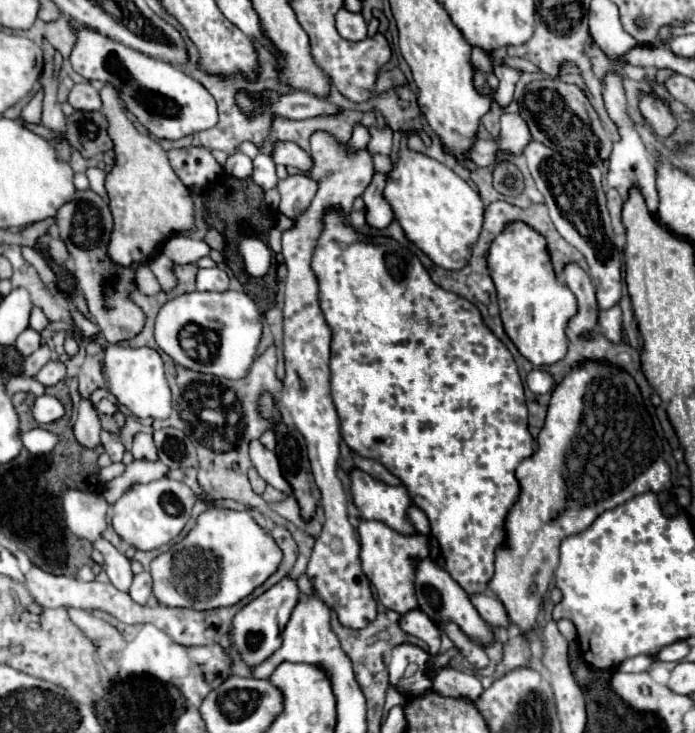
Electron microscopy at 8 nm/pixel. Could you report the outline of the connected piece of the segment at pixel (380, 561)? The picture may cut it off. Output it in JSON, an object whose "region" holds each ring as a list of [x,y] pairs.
{"region":[[[362,521],[358,527],[360,533],[360,559],[362,559],[362,569],[370,583],[376,587],[380,601],[396,611],[396,613],[408,613],[418,607],[416,595],[414,595],[414,567],[416,559],[428,557],[428,537],[426,535],[400,535],[388,525],[380,521]]]}

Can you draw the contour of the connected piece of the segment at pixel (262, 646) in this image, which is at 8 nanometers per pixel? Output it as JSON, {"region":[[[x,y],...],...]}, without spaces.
{"region":[[[282,579],[280,583],[276,583],[274,587],[270,587],[266,593],[262,593],[260,597],[252,599],[248,605],[244,605],[234,621],[232,621],[232,629],[230,629],[230,639],[236,647],[236,651],[240,653],[242,661],[254,669],[258,667],[262,661],[266,661],[274,651],[280,649],[282,645],[282,631],[290,619],[290,613],[294,609],[294,605],[298,603],[298,587],[296,581],[292,579]]]}

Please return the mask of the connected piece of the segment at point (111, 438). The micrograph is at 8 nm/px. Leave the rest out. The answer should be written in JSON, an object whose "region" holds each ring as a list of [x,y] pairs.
{"region":[[[102,429],[102,437],[100,437],[100,441],[102,441],[102,447],[104,447],[104,451],[108,453],[108,457],[110,457],[112,461],[122,461],[124,445],[122,445],[122,441],[120,441],[118,435],[114,435],[114,433]]]}

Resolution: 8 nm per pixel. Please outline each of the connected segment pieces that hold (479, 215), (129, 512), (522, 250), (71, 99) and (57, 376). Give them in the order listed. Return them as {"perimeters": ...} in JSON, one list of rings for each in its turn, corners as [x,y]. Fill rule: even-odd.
{"perimeters":[[[[408,133],[402,134],[400,157],[386,175],[384,199],[390,203],[396,221],[402,225],[408,241],[422,249],[438,267],[462,269],[476,243],[484,223],[484,203],[478,191],[458,177],[446,165],[408,149]]],[[[162,477],[146,485],[132,485],[112,505],[112,527],[120,535],[120,539],[126,541],[128,545],[140,551],[152,551],[166,545],[168,541],[172,541],[182,533],[182,529],[190,519],[194,503],[196,503],[194,491],[188,485],[168,477]],[[164,509],[174,509],[174,517],[168,515]]],[[[512,223],[490,247],[488,267],[498,289],[498,303],[506,335],[534,367],[548,367],[564,359],[568,337],[566,325],[576,313],[576,297],[554,275],[546,241],[526,223]]],[[[78,83],[68,95],[68,103],[78,111],[100,111],[102,101],[98,91],[90,83]]],[[[48,361],[38,373],[36,373],[36,381],[40,381],[44,387],[52,387],[58,381],[64,381],[66,377],[66,367],[60,361]]]]}

